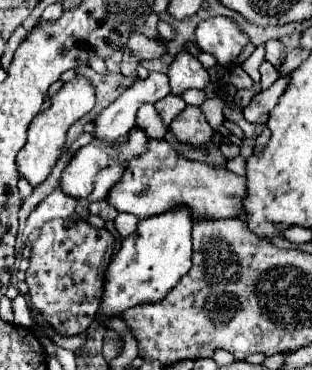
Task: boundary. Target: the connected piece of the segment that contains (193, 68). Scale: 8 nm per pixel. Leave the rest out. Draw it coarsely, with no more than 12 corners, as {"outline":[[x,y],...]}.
{"outline":[[186,49],[166,75],[172,93],[204,89],[208,71]]}

